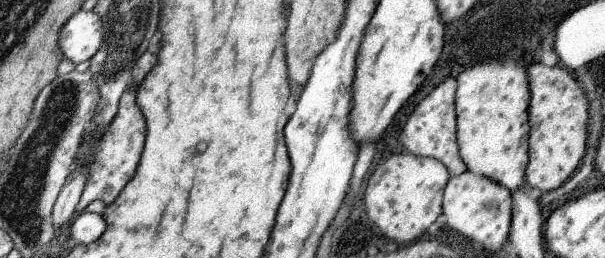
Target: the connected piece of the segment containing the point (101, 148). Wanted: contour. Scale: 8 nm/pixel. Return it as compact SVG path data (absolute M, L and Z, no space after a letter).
M147 52L135 64L132 75L133 84L129 85L130 90L122 96L122 101L119 103L119 112L115 116L115 120L103 132L101 141L95 148L93 161L77 206L76 215L84 212L84 208L94 200L103 200L106 206L114 202L118 198L120 191L131 182L131 178L135 175L140 156L142 156L147 124L147 119L136 100L136 94L138 94L138 88L142 86L143 80L150 74L156 62L158 62L156 53Z

